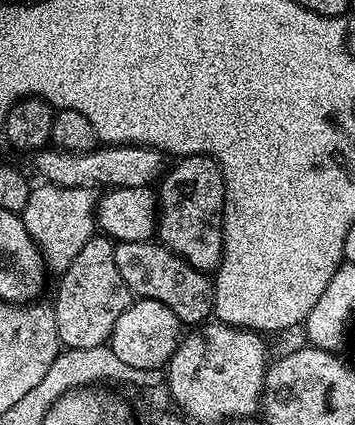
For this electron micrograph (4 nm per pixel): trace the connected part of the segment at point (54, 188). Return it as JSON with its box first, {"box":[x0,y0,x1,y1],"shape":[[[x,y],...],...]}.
{"box":[20,183,96,275],"shape":[[[49,183],[35,184],[28,195],[28,203],[20,214],[24,227],[33,241],[38,242],[38,250],[42,252],[42,258],[46,260],[46,268],[51,274],[61,275],[76,259],[76,255],[96,235],[96,193],[93,188],[85,185],[51,185]]]}

